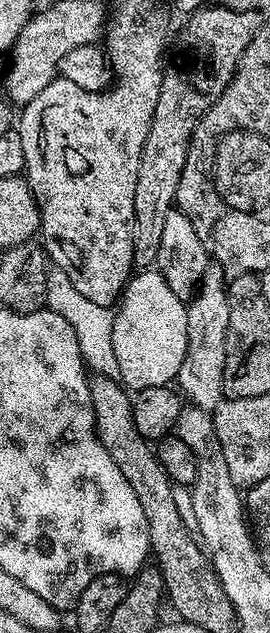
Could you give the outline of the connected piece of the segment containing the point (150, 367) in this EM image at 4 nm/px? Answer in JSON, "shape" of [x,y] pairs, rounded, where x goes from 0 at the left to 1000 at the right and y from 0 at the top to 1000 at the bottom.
{"shape":[[[522,425],[463,449],[419,501],[411,540],[426,545],[426,564],[441,570],[441,599],[481,619],[504,621],[563,611],[604,611],[652,600],[693,558],[693,479],[648,469],[619,444],[604,444],[593,428]]]}

